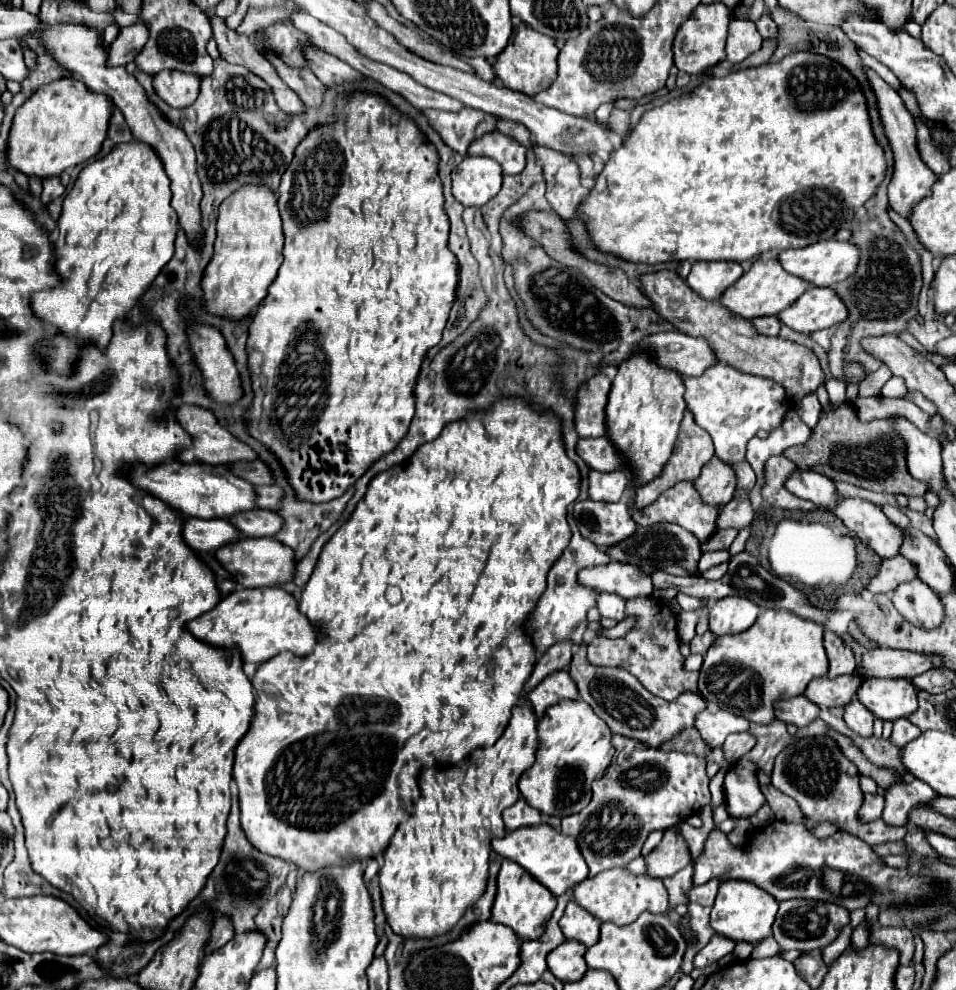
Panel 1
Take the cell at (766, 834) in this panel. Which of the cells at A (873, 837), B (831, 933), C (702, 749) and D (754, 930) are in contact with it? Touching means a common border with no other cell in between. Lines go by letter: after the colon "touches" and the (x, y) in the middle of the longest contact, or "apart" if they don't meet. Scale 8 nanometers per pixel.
A: touches (857, 838)
B: touches (817, 900)
C: apart
D: touches (755, 884)

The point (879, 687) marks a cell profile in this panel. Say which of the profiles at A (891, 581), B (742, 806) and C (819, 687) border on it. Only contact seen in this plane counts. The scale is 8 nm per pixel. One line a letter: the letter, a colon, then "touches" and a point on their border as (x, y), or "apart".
A: apart
B: apart
C: touches (858, 688)

